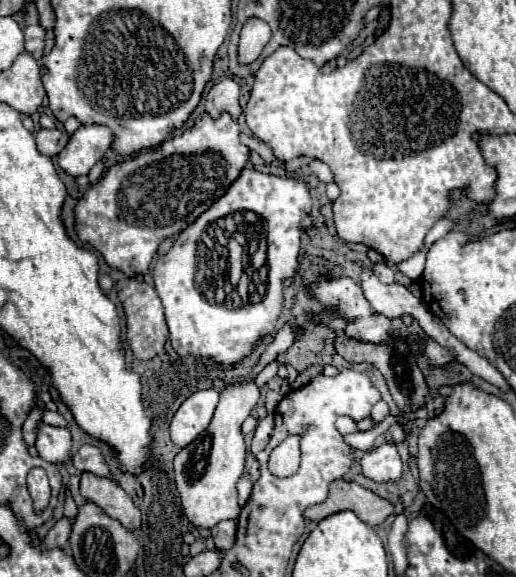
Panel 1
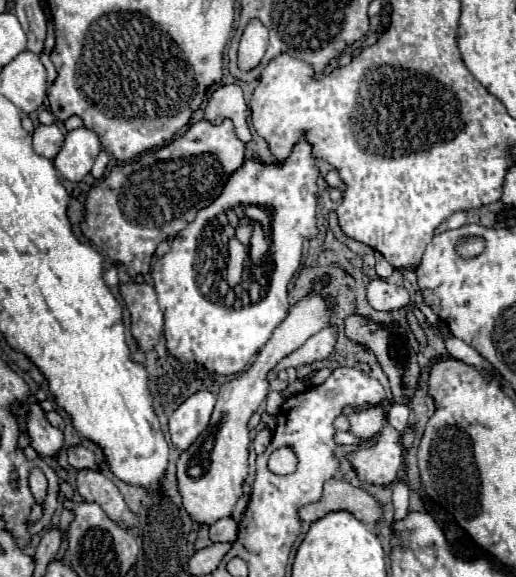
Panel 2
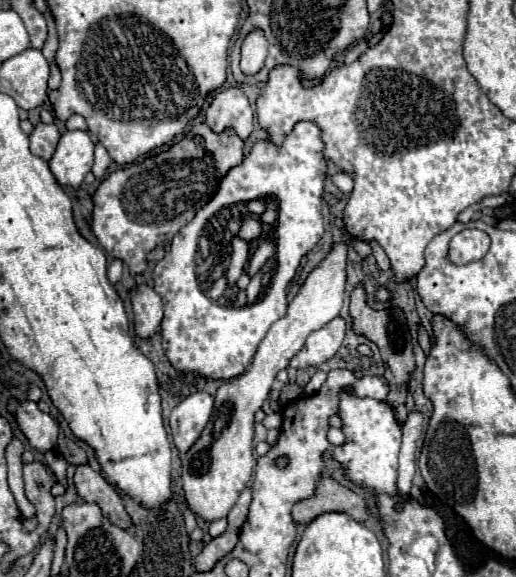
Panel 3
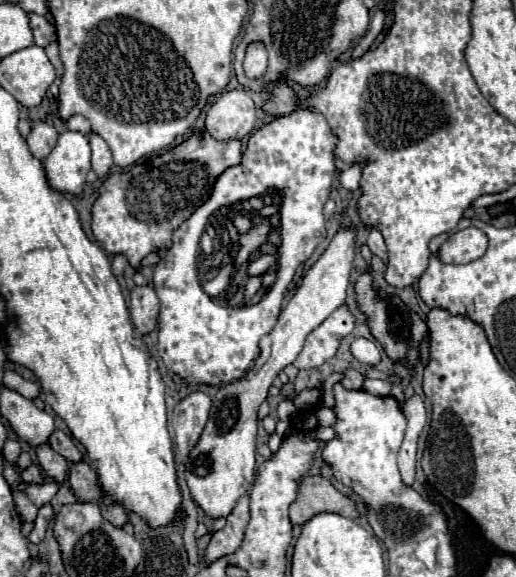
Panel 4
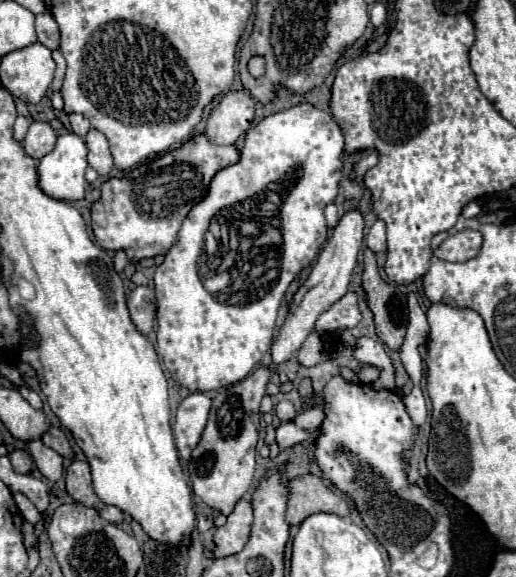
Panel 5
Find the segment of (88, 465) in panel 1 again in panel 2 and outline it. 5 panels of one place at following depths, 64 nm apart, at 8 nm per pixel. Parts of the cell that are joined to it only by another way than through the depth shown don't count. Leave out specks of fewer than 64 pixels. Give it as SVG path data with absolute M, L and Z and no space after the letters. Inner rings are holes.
M74 446L74 448L68 448L68 462L70 466L74 466L76 470L100 470L98 464L96 464L96 456L92 450L84 448L84 446Z

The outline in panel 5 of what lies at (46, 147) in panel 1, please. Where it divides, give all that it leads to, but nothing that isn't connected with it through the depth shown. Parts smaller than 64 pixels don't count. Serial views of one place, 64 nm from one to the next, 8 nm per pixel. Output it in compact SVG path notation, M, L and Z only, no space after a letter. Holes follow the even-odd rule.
M48 122L30 124L30 130L24 138L24 148L32 158L36 158L36 160L44 158L48 152L54 150L54 144L56 144L56 132L52 130L52 126Z

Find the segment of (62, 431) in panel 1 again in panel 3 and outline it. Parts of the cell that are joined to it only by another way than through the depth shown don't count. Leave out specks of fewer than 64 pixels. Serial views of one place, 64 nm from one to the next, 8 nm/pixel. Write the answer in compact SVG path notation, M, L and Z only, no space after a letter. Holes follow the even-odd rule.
M12 402L10 410L16 414L16 420L32 448L36 448L42 454L56 448L58 426L48 414L44 414L38 408L36 402L22 402L22 404Z

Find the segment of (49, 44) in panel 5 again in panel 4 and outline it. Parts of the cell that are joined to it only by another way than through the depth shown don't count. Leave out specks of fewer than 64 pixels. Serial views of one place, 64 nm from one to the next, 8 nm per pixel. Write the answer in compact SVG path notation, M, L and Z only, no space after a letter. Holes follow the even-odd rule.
M28 12L28 20L30 20L30 26L32 26L32 34L34 34L34 44L36 46L44 48L48 42L52 42L56 38L54 26L50 26L44 16Z

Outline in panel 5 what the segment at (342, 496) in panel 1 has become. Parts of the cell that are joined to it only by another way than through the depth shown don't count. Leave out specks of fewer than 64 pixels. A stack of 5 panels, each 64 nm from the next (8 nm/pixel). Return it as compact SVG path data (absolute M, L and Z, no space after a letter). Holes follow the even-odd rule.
M306 474L300 478L290 480L290 498L288 498L288 512L286 520L296 526L302 524L308 516L316 512L330 512L338 516L348 516L350 508L348 502L336 496L322 478L314 474Z

